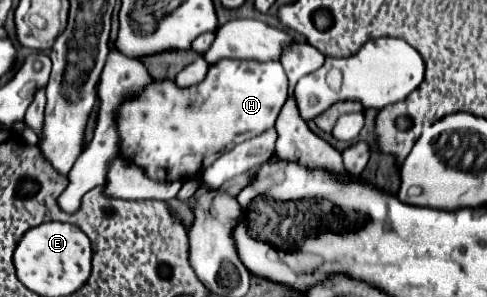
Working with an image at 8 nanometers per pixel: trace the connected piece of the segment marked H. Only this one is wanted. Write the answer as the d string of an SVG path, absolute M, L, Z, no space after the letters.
M221 59L211 65L207 77L191 87L179 87L171 79L151 81L143 95L127 99L119 107L119 151L125 161L141 167L155 181L187 181L199 177L215 159L235 145L253 139L275 125L279 109L289 93L289 81L279 61L241 61Z

